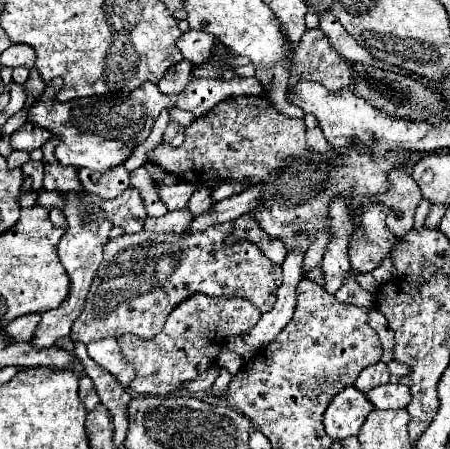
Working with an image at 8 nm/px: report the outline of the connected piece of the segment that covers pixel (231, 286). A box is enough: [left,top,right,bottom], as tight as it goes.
[71,223,283,343]

